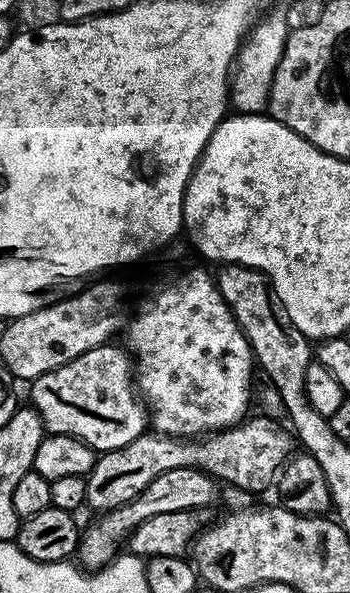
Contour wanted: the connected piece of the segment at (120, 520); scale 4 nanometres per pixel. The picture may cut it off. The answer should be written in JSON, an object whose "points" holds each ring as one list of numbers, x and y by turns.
{"points":[[199,467,169,469,167,473,161,473,160,476,154,477,154,481,150,481,150,485,146,485,146,489,142,489,142,493,138,493,138,497,118,509,97,514,96,520,89,527,83,528,78,548,79,562,88,569,104,567,116,558,129,533,138,525,142,525,142,521,147,521,149,517,158,517,158,513,199,512,200,507,210,506,219,497,219,489,221,490,217,480,201,471]]}

